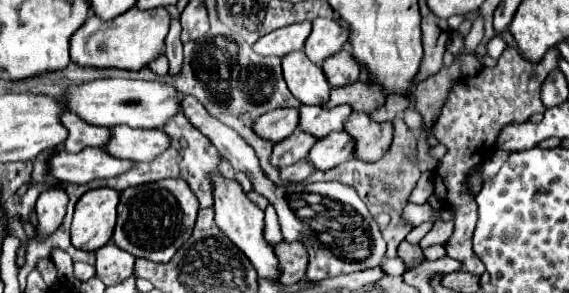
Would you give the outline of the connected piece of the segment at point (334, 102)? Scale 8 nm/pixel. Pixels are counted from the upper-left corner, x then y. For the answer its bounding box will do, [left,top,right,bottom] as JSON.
[324,79,386,113]

